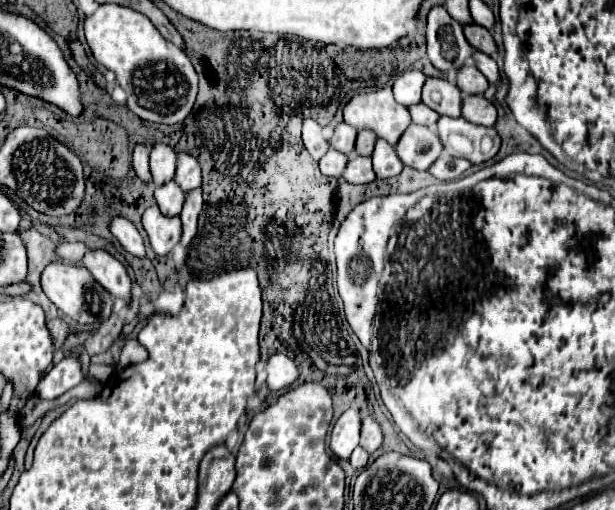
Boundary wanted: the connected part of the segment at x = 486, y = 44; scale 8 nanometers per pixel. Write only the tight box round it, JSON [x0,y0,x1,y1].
[464,23,496,55]

